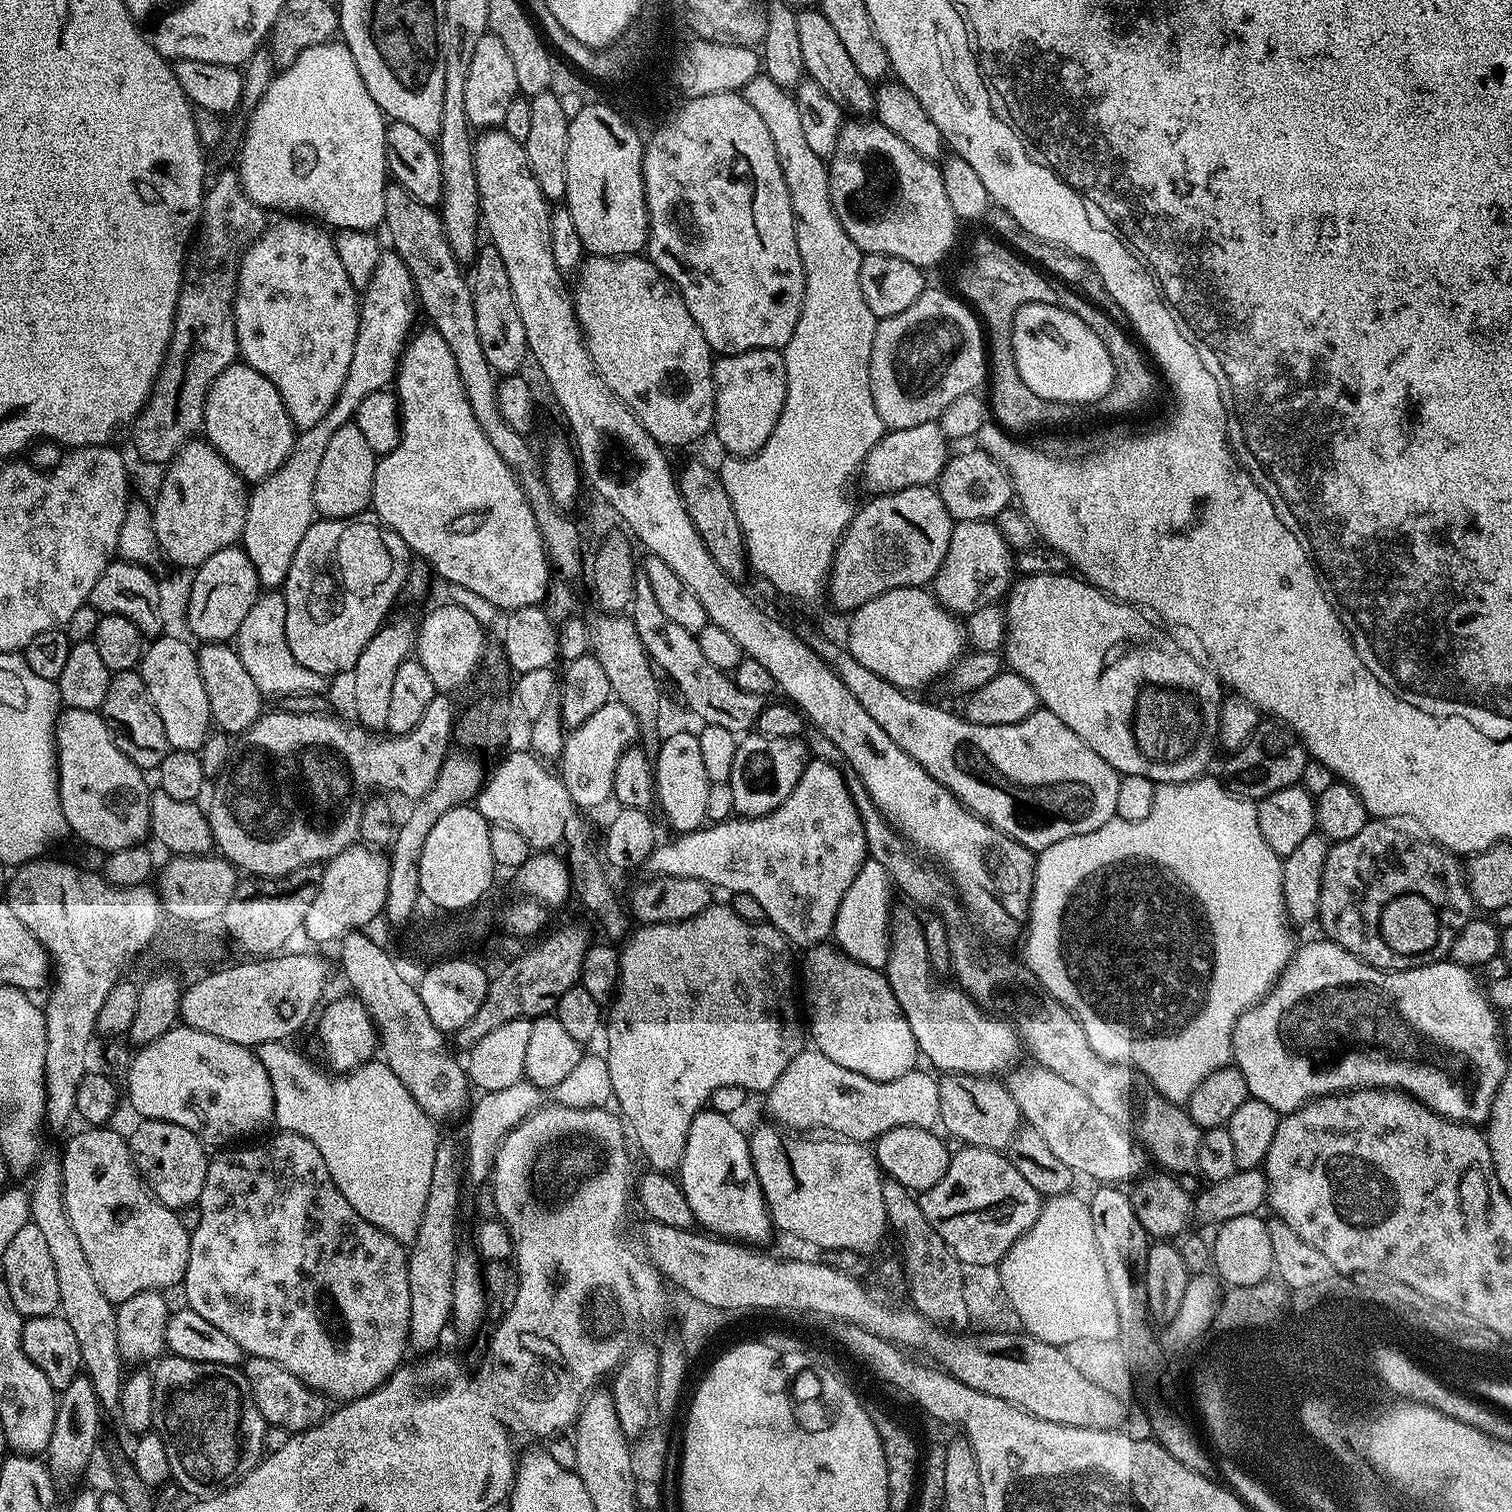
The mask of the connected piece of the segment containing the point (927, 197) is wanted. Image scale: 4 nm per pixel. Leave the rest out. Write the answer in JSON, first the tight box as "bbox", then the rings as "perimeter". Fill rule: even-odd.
{"bbox":[828,122,958,270],"perimeter":[[[874,122],[867,128],[864,124],[867,123],[845,123],[836,155],[828,169],[828,185],[838,222],[842,222],[842,230],[850,234],[861,253],[886,254],[931,270],[947,258],[948,251],[956,244],[958,221],[954,206],[950,206],[950,198],[946,198],[943,171],[933,161],[922,158],[918,150],[910,150],[910,146],[906,146],[902,138],[890,134],[886,126]]]}

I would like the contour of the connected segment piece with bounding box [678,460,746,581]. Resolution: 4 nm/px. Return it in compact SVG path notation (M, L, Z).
M692 460L684 469L679 469L678 483L682 502L686 506L686 514L690 514L690 522L694 522L694 530L698 530L698 538L710 550L710 558L722 566L722 570L730 579L739 581L740 575L746 572L746 549L744 532L740 529L738 514L734 514L734 506L730 502L730 494L724 489L715 467L707 468L700 460Z

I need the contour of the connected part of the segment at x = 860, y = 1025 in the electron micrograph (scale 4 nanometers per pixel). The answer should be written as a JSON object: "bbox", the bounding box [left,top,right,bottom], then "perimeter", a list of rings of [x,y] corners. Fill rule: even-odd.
{"bbox":[802,943,918,1080],"perimeter":[[[823,943],[807,949],[805,956],[808,957],[804,960],[804,968],[802,964],[802,996],[803,999],[804,996],[808,999],[806,1020],[810,1025],[811,1043],[817,1052],[826,1054],[826,1058],[838,1062],[838,1066],[846,1066],[846,1070],[854,1070],[854,1074],[866,1074],[866,1078],[875,1080],[902,1078],[902,1074],[917,1067],[918,1049],[914,1030],[910,1030],[910,1022],[906,1022],[890,990],[887,975],[879,968],[871,968],[859,964],[857,960],[851,960],[839,947],[828,947],[827,943]]]}

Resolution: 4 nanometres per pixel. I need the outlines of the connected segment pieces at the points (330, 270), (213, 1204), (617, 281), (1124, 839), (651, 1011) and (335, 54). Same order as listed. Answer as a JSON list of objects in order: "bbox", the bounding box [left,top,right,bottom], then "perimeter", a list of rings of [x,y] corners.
[{"bbox":[236,218,360,430],"perimeter":[[[280,218],[276,225],[267,227],[259,239],[253,241],[251,247],[244,252],[240,262],[240,277],[236,282],[236,347],[243,363],[249,364],[258,370],[274,386],[286,406],[292,423],[297,429],[303,430],[314,426],[314,422],[321,420],[326,415],[326,410],[334,406],[338,394],[342,390],[342,382],[346,382],[346,370],[350,370],[350,358],[354,354],[354,338],[358,338],[358,322],[360,321],[360,300],[358,290],[350,282],[346,270],[342,270],[342,258],[338,258],[335,239],[327,236],[325,229],[319,223],[308,218]]]},{"bbox":[182,1130,410,1401],"perimeter":[[[283,1130],[275,1133],[269,1140],[261,1144],[252,1144],[249,1148],[232,1146],[211,1157],[206,1170],[206,1182],[202,1186],[202,1194],[198,1201],[202,1210],[202,1222],[198,1222],[198,1230],[190,1234],[190,1254],[186,1274],[182,1281],[187,1307],[192,1308],[206,1322],[218,1326],[238,1342],[238,1346],[248,1356],[261,1356],[278,1362],[290,1374],[325,1397],[337,1396],[337,1401],[357,1400],[373,1392],[379,1384],[388,1379],[388,1375],[400,1367],[404,1356],[404,1344],[409,1343],[408,1319],[410,1318],[410,1282],[408,1281],[408,1254],[405,1245],[399,1244],[390,1234],[383,1232],[378,1226],[366,1222],[342,1198],[342,1190],[334,1186],[334,1178],[330,1178],[330,1170],[326,1170],[326,1162],[322,1162],[322,1154],[318,1154],[318,1146],[306,1138],[293,1132]]]},{"bbox":[574,254,716,448],"perimeter":[[[640,254],[619,258],[615,256],[589,255],[584,263],[580,265],[579,280],[580,293],[575,293],[574,296],[576,317],[580,323],[580,328],[584,332],[584,340],[588,344],[590,358],[594,358],[594,366],[602,374],[602,378],[606,378],[606,386],[610,386],[610,390],[614,390],[614,394],[618,394],[618,398],[622,403],[636,415],[638,422],[642,422],[644,429],[662,446],[673,444],[674,447],[680,448],[683,444],[694,443],[699,436],[704,436],[707,432],[709,435],[713,431],[716,422],[716,380],[712,377],[714,353],[706,342],[706,338],[702,338],[702,330],[698,326],[698,322],[694,322],[690,310],[686,310],[686,302],[679,290],[676,289],[676,285],[667,280],[652,264],[651,260]]]},{"bbox":[1024,774,1294,1102],"perimeter":[[[1205,774],[1194,780],[1187,780],[1181,784],[1157,784],[1154,800],[1154,810],[1150,810],[1147,818],[1142,818],[1142,822],[1126,822],[1119,818],[1113,818],[1098,830],[1090,830],[1090,834],[1074,834],[1074,838],[1062,838],[1062,842],[1054,842],[1054,846],[1044,848],[1036,856],[1036,881],[1032,883],[1032,900],[1026,917],[1028,924],[1028,937],[1024,940],[1024,960],[1028,963],[1030,971],[1036,975],[1036,980],[1041,984],[1043,991],[1049,996],[1053,996],[1059,1004],[1064,1005],[1076,1021],[1082,1026],[1090,1046],[1100,1057],[1107,1058],[1109,1061],[1131,1066],[1151,1087],[1171,1102],[1186,1102],[1194,1094],[1194,1090],[1214,1070],[1229,1067],[1232,1060],[1232,1035],[1234,1028],[1241,1015],[1249,1008],[1255,1007],[1265,996],[1275,987],[1284,969],[1288,967],[1289,961],[1294,955],[1294,945],[1292,946],[1292,932],[1288,929],[1290,917],[1284,905],[1284,866],[1282,858],[1275,853],[1266,838],[1263,837],[1262,829],[1259,825],[1259,810],[1253,801],[1244,796],[1237,796],[1231,792],[1223,783],[1211,780],[1211,775]]]},{"bbox":[602,902,806,1174],"perimeter":[[[713,902],[706,910],[702,910],[702,914],[689,920],[677,924],[645,924],[637,929],[637,932],[625,942],[624,948],[619,949],[620,978],[616,981],[615,993],[606,1008],[606,1023],[602,1028],[602,1036],[608,1039],[606,1059],[610,1066],[610,1082],[616,1095],[615,1107],[623,1123],[630,1129],[635,1147],[637,1144],[641,1154],[648,1159],[647,1167],[668,1174],[679,1169],[680,1159],[686,1148],[686,1134],[690,1130],[690,1122],[694,1122],[696,1115],[707,1105],[710,1094],[718,1090],[718,1086],[738,1086],[748,1094],[752,1092],[767,1094],[774,1086],[774,1082],[782,1078],[782,1070],[786,1070],[786,1066],[790,1066],[790,1062],[794,1062],[794,1058],[798,1058],[798,1054],[804,1051],[806,1024],[802,1019],[801,1005],[800,1008],[796,1005],[798,968],[797,965],[796,968],[792,965],[793,949],[786,937],[771,924],[767,922],[751,924],[738,918],[738,914],[734,914],[734,910],[727,903]]]},{"bbox":[238,42,390,230],"perimeter":[[[329,42],[307,48],[297,60],[291,61],[285,72],[280,72],[268,84],[268,89],[260,96],[252,117],[248,120],[248,133],[244,136],[244,149],[240,152],[240,165],[238,171],[240,181],[244,186],[244,193],[258,205],[259,208],[271,210],[277,208],[280,214],[303,214],[321,225],[333,224],[333,229],[349,228],[350,230],[376,230],[384,223],[386,198],[384,192],[390,185],[388,171],[388,155],[386,154],[386,134],[388,124],[384,111],[370,98],[370,90],[366,90],[366,82],[362,82],[362,74],[358,74],[358,66],[350,54],[350,50],[342,42]]]}]

